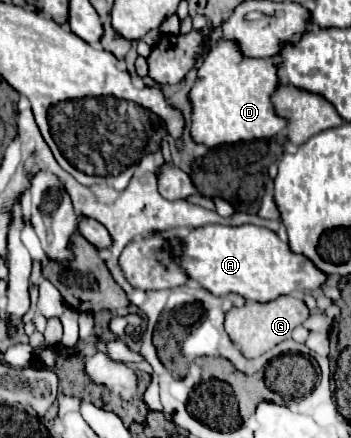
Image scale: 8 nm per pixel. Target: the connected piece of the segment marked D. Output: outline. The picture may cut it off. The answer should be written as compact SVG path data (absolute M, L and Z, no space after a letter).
M224 38L206 56L198 70L198 80L190 90L192 98L192 136L208 148L244 140L272 138L286 128L286 118L274 114L272 94L280 86L278 66L270 58L242 58L238 42Z

